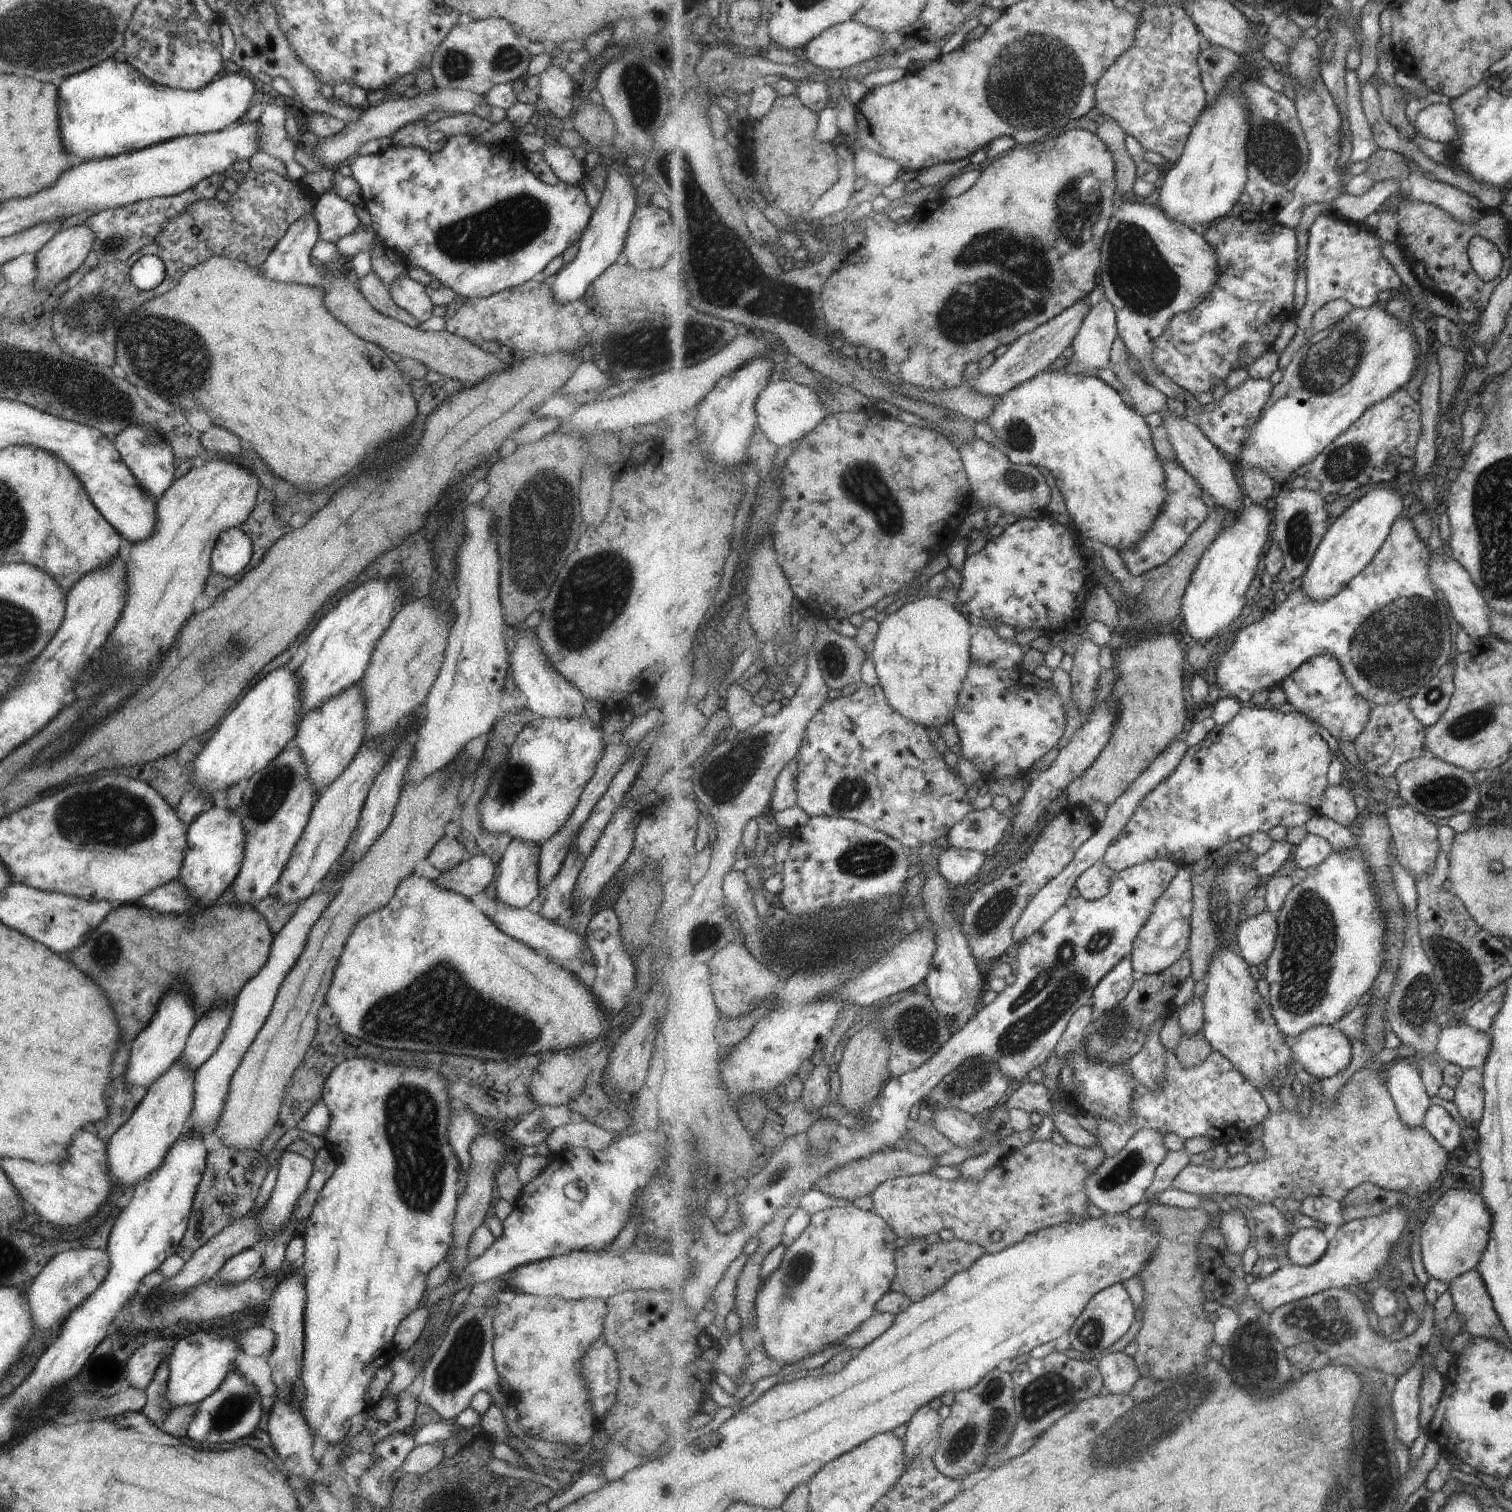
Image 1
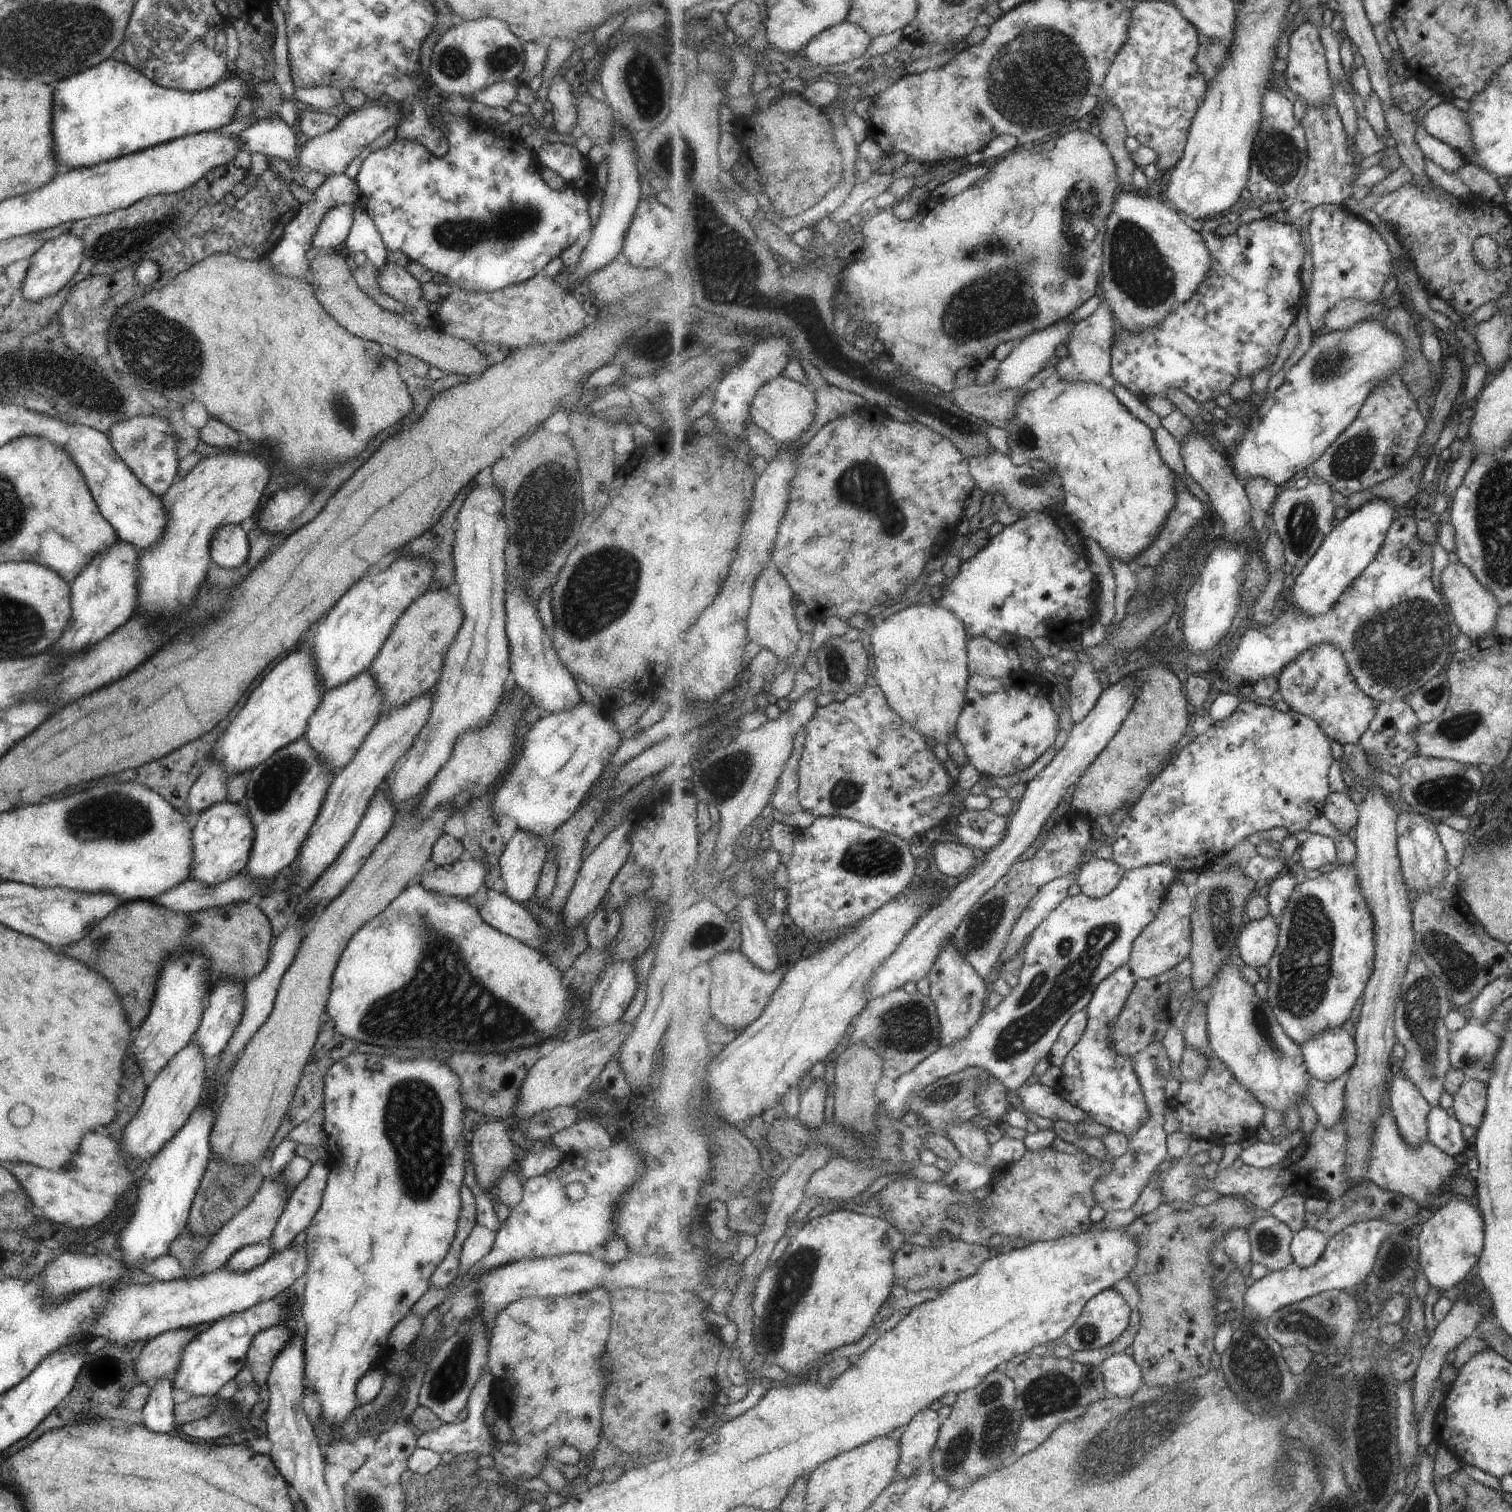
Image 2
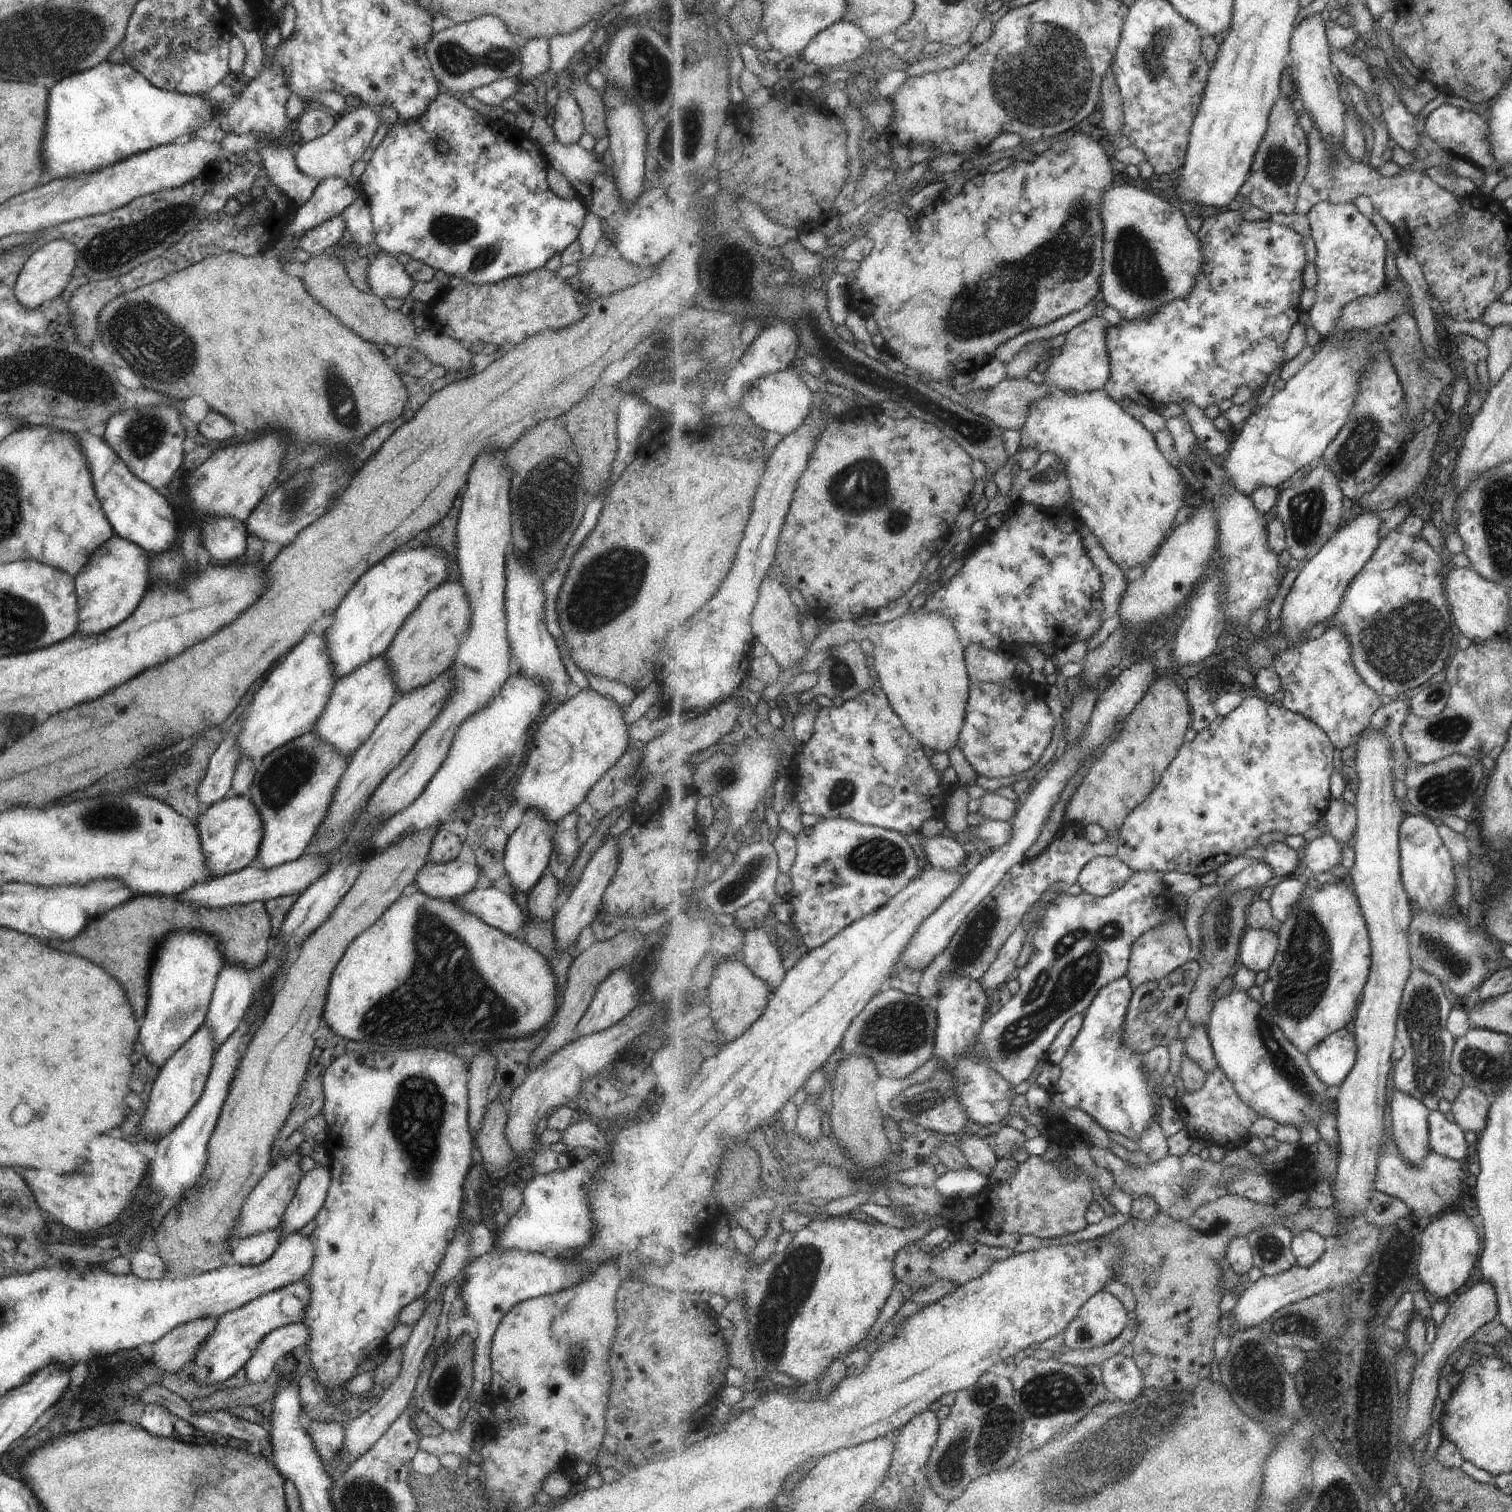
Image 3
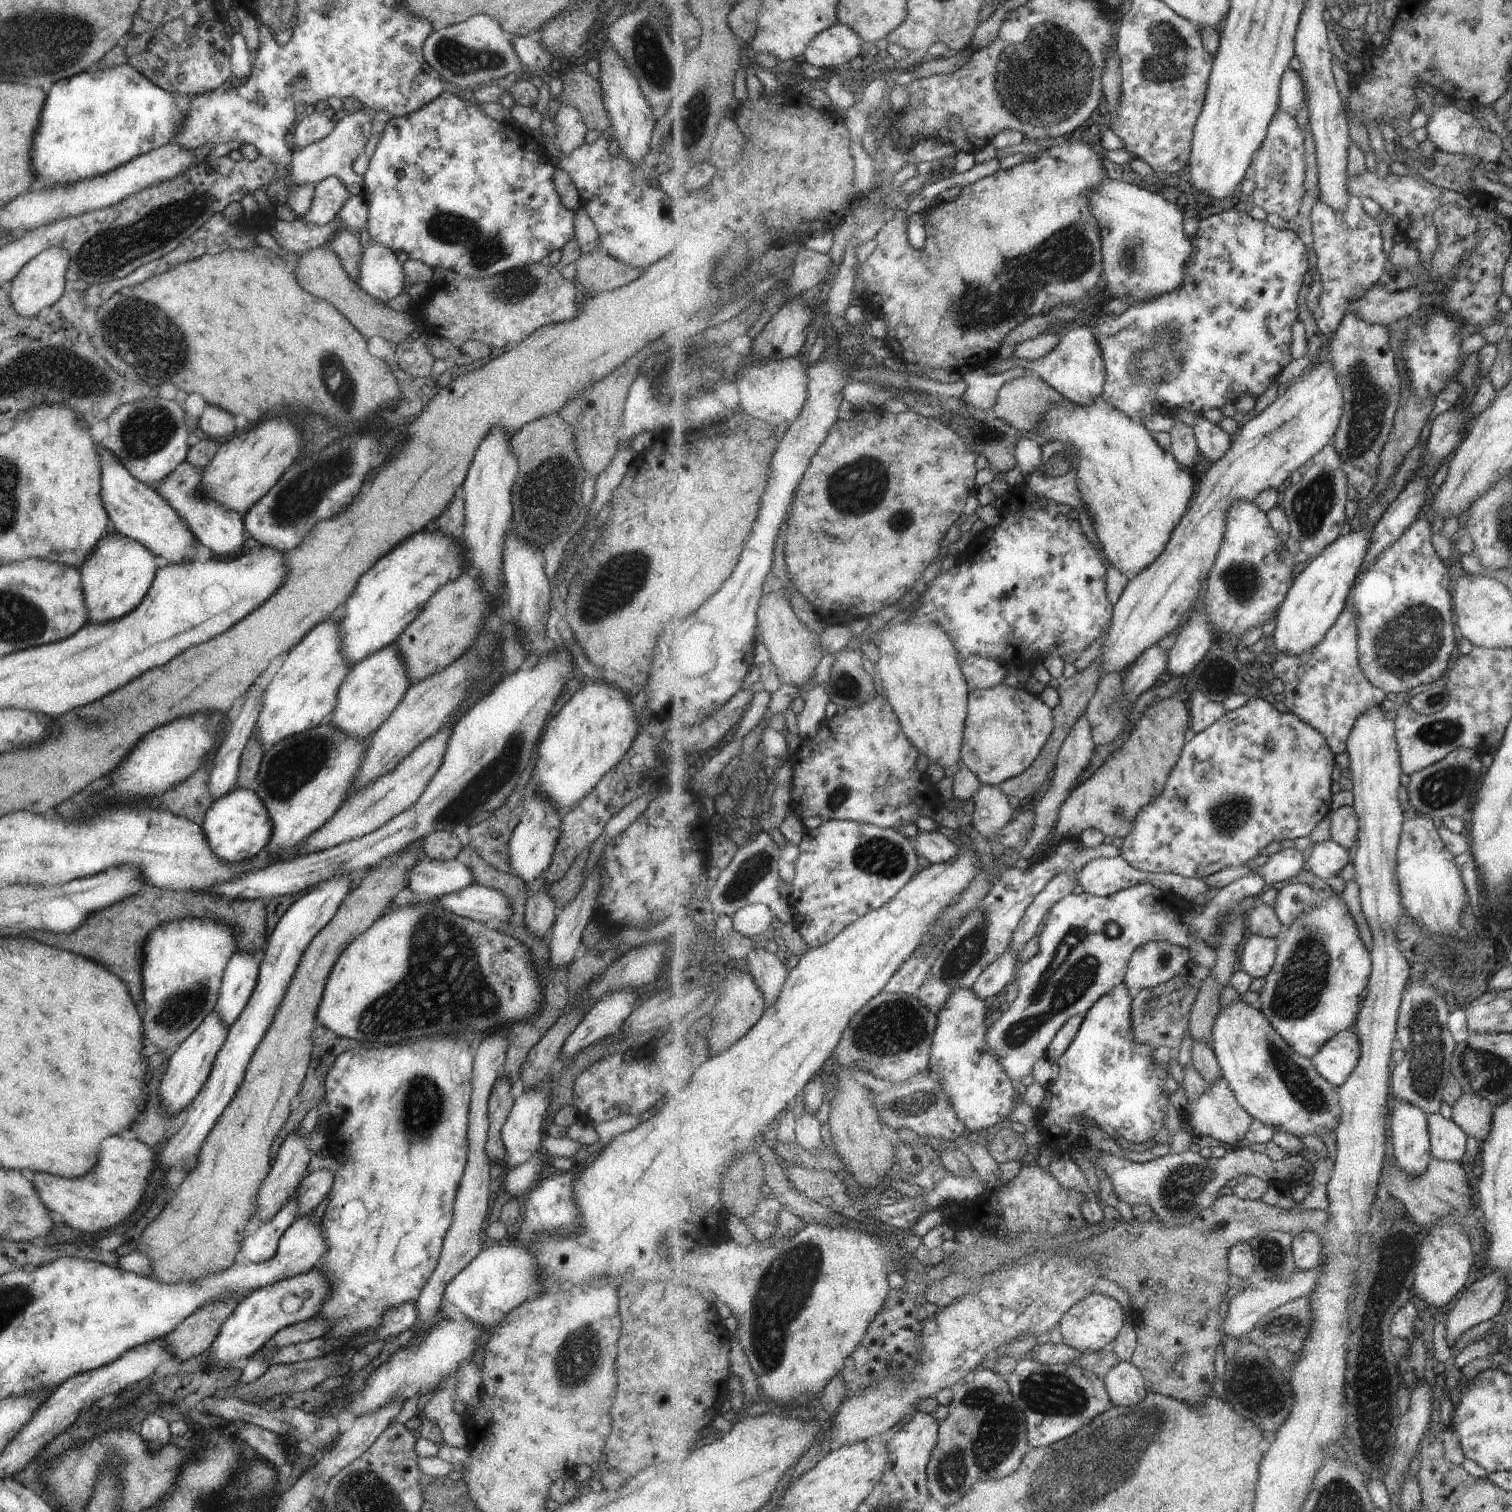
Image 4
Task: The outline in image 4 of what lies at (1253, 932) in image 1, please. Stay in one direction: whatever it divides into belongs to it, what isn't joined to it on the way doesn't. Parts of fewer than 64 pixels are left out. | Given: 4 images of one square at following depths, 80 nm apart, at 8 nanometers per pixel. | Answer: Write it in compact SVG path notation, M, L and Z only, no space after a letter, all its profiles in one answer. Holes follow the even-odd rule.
M1248 933L1242 949L1242 970L1253 978L1266 978L1274 970L1279 945L1275 938Z

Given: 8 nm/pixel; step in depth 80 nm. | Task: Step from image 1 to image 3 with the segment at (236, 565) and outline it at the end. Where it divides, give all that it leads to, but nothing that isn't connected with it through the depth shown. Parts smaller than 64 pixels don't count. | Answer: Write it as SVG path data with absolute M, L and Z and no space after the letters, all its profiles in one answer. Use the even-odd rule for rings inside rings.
M211 518L203 522L201 545L217 564L228 565L245 552L247 533L244 522L235 518Z

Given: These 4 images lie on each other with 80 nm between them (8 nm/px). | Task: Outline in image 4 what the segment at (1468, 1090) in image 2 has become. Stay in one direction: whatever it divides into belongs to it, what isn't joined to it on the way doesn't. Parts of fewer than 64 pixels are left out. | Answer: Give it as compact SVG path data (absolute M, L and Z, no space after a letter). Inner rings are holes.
M1466 1090L1462 1093L1463 1096L1452 1108L1451 1119L1463 1130L1463 1134L1475 1138L1480 1144L1489 1136L1492 1107L1477 1094L1470 1094Z

